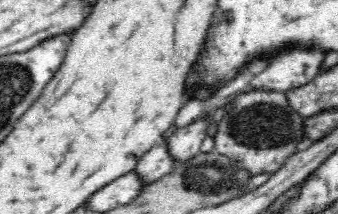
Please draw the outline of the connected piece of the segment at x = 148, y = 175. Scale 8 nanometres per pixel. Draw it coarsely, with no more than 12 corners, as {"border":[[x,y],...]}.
{"border":[[165,143],[156,144],[133,170],[143,186],[174,170]]}

